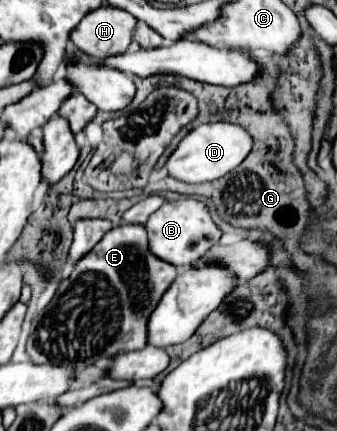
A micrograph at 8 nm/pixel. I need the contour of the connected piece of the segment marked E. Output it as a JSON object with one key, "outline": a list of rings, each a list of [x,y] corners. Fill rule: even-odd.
{"outline":[[[139,223],[111,229],[93,253],[77,261],[71,277],[63,279],[51,303],[33,319],[35,331],[25,345],[37,363],[71,365],[75,369],[93,365],[97,359],[137,351],[147,345],[147,321],[161,295],[177,277],[177,267],[157,259],[147,247],[147,231]]]}

